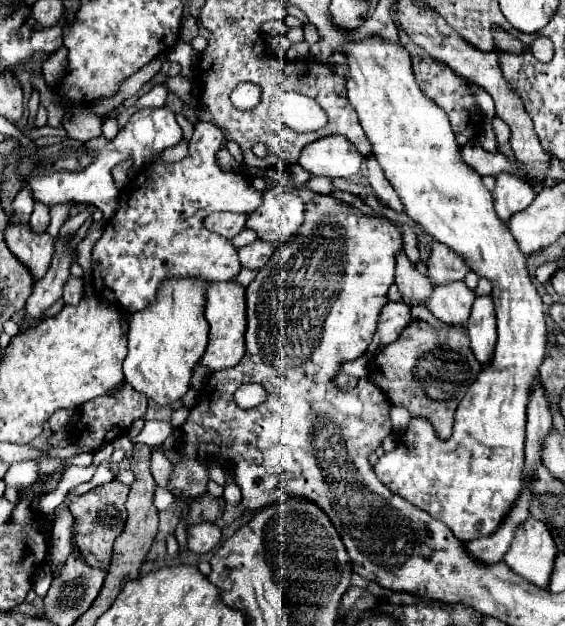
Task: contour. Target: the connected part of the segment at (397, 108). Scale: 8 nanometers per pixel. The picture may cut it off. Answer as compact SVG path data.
M382 38L364 42L350 42L346 46L350 60L350 74L346 76L348 98L358 112L364 134L372 144L374 158L378 160L384 176L400 196L406 214L414 218L430 236L464 256L468 266L494 282L494 302L498 318L498 342L492 360L482 366L478 378L462 398L454 416L454 434L448 440L438 440L430 422L414 418L406 434L398 440L396 448L384 454L374 472L382 484L410 504L428 512L432 518L444 522L458 540L470 542L496 532L506 512L516 502L524 484L524 440L526 440L526 402L530 402L530 388L538 382L538 366L546 356L546 322L544 304L526 270L526 256L518 250L508 226L498 218L492 206L492 194L482 184L482 176L468 166L460 156L460 146L452 132L446 112L422 94L414 72L410 54Z

